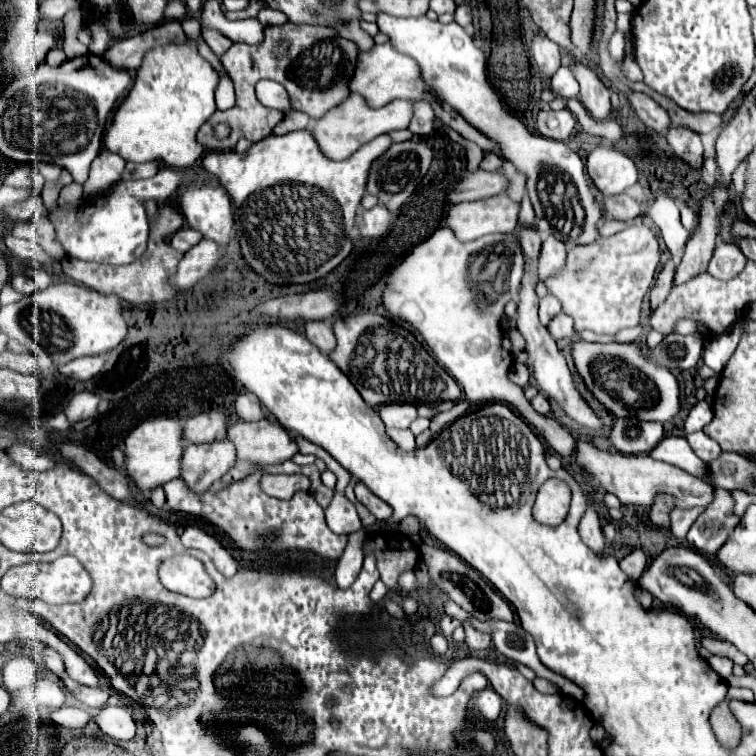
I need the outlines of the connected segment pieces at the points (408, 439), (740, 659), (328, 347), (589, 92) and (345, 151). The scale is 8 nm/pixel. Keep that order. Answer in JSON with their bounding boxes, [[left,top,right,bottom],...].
[[388,429,414,451],[702,639,748,665],[304,321,336,355],[572,61,610,121],[312,93,414,161]]

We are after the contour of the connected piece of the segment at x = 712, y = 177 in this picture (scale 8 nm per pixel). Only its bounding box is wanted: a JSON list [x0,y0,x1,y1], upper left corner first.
[701,157,717,185]

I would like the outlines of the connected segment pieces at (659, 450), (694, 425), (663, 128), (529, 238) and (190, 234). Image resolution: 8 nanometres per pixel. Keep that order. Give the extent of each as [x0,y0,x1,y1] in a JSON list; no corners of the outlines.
[[650,437,708,479],[684,401,712,435],[630,93,672,133],[520,229,542,261],[172,227,202,253]]

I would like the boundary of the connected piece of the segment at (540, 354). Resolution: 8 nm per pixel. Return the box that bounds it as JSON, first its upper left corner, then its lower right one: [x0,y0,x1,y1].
[518,265,604,431]

